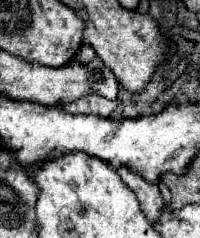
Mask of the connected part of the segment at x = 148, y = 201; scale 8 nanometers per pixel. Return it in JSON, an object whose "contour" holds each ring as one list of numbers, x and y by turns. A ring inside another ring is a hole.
{"contour":[[120,166,116,172,118,172,118,176,124,180,124,184,136,194,136,198,138,198,138,202,140,202,140,208,142,208,142,212,146,214,146,218,148,218,150,222,156,220,160,208,164,206,158,186,146,182,138,172,130,170,128,166]]}

